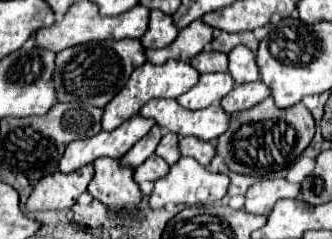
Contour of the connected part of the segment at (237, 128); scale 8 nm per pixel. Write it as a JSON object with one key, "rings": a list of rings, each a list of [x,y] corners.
{"rings":[[[268,97],[252,109],[234,113],[230,119],[230,127],[224,135],[220,135],[216,149],[232,171],[252,177],[266,177],[270,173],[290,167],[310,145],[312,137],[314,117],[304,107],[304,103],[298,103],[288,109],[278,109],[272,97]]]}

